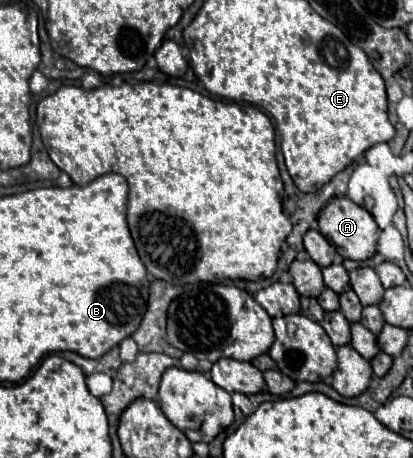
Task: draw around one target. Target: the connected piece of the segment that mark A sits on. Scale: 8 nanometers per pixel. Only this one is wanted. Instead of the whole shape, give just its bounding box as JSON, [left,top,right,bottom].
[318,196,380,262]

